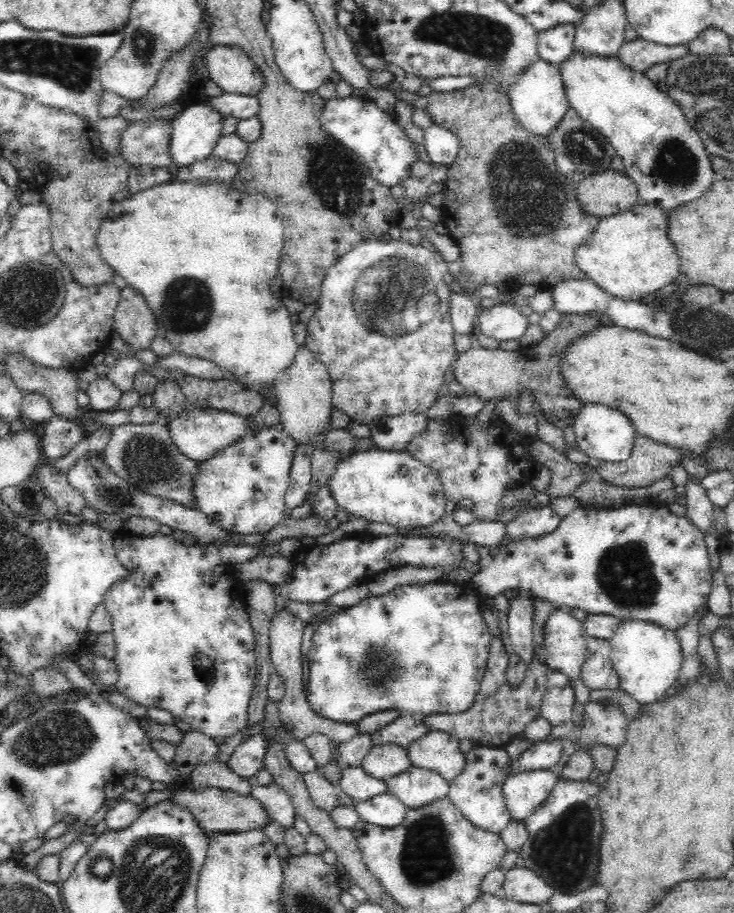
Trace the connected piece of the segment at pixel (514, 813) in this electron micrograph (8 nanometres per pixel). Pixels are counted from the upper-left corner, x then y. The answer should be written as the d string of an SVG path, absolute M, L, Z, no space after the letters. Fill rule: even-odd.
M550 769L520 771L509 775L503 784L503 796L510 818L523 821L549 798L559 776Z

